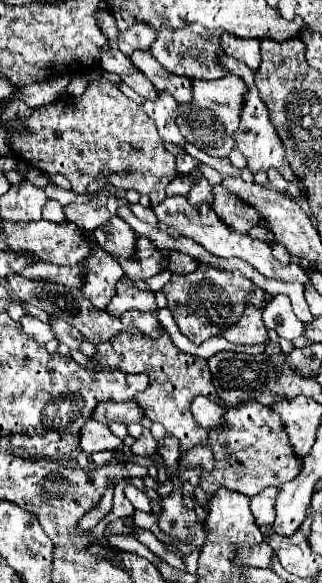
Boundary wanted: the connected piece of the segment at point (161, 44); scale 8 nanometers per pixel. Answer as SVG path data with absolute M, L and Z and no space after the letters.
M191 24L181 30L161 28L149 52L161 62L161 66L171 70L173 74L181 74L187 78L215 80L215 78L221 78L227 74L219 66L219 62L215 62L215 58L219 58L219 54L223 54L223 52L219 52L219 32L207 30L205 26L199 26L199 24Z

